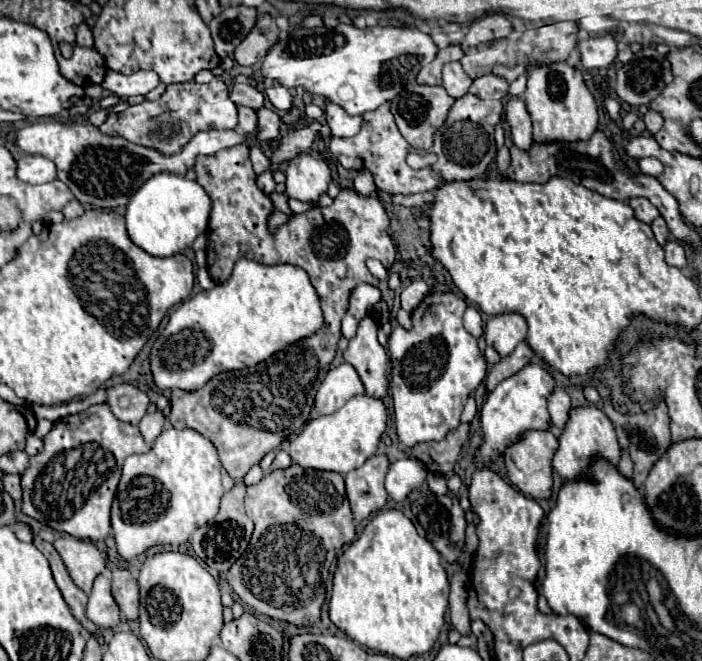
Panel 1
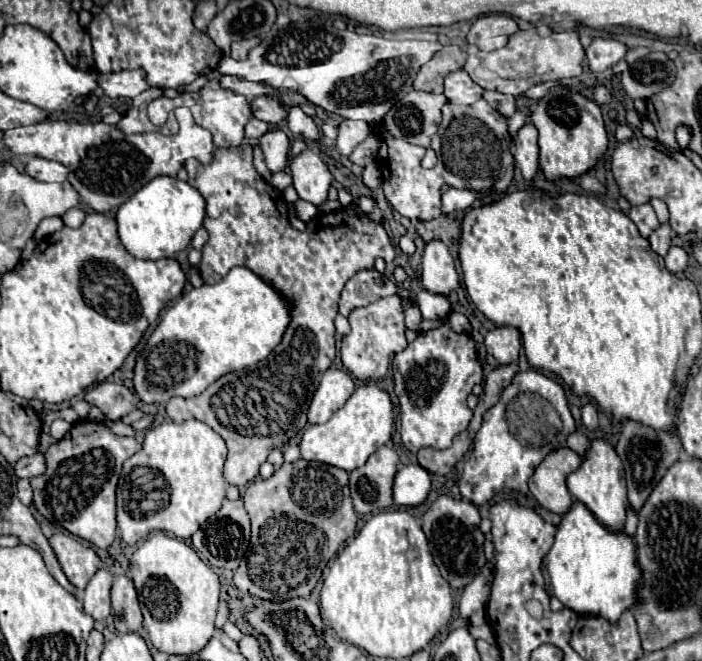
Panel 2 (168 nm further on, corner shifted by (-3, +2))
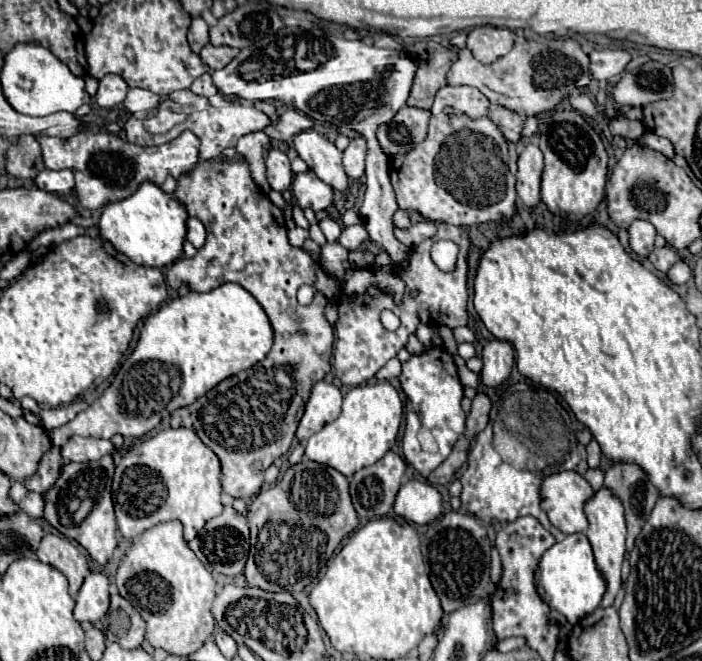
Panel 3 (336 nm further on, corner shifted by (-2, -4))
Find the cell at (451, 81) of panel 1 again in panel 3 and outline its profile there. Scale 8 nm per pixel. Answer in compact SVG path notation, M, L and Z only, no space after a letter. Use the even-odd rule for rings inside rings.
M442 87L436 95L434 107L430 109L432 113L440 113L444 107L452 107L456 111L462 111L464 115L468 115L470 119L478 119L478 117L486 117L490 111L490 101L486 99L486 95L482 95L476 87Z

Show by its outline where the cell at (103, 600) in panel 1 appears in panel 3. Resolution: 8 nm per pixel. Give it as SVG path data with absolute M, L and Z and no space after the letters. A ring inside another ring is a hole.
M90 573L82 583L76 605L74 605L74 619L76 621L100 621L108 611L108 577L102 573Z

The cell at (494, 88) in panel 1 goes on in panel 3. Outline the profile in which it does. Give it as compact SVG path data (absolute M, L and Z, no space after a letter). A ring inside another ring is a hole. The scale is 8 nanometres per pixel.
M492 105L490 107L490 115L488 115L494 125L502 131L502 135L512 141L512 143L518 143L522 139L522 125L524 125L524 119L514 113L514 111L508 111L504 107L498 107L498 105Z

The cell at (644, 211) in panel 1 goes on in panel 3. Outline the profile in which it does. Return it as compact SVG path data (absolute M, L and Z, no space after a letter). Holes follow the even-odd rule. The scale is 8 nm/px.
M634 221L628 229L628 235L630 235L630 247L636 255L642 255L642 257L648 257L650 251L654 249L654 237L656 237L656 229L648 223L648 221Z

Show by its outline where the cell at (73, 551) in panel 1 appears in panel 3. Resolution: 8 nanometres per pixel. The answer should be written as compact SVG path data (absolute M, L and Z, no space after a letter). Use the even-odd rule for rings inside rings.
M46 533L40 541L36 555L40 561L54 565L56 569L60 569L66 575L66 579L70 583L70 595L72 597L78 593L84 577L90 573L86 555L66 537Z

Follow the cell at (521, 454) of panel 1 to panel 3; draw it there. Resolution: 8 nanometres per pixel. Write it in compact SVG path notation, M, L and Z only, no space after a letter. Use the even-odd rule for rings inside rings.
M574 471L550 475L542 483L542 507L552 525L564 535L586 531L588 517L584 513L584 505L590 497L594 497L594 489Z

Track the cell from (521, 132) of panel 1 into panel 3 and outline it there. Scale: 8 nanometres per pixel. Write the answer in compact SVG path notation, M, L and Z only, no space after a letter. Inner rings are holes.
M526 145L517 161L516 192L526 207L540 203L540 177L542 177L542 151L536 145Z

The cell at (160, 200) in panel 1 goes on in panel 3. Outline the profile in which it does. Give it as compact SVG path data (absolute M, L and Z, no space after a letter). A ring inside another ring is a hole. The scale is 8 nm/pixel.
M146 181L130 197L104 207L98 221L98 231L102 239L106 239L118 253L126 255L132 263L144 267L166 267L182 255L186 219L186 209L172 195Z

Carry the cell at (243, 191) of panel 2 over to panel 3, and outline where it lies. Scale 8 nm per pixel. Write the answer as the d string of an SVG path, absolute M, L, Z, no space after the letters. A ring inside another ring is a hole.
M224 159L198 161L190 173L178 179L174 197L182 201L182 205L186 205L186 211L190 217L198 217L204 223L206 243L202 245L202 249L198 249L198 253L192 259L180 257L168 269L166 273L168 287L178 291L180 285L186 283L190 291L204 293L224 283L238 283L262 305L274 329L274 343L264 361L256 363L254 367L246 371L240 371L238 375L224 379L222 383L218 383L212 391L208 391L204 397L200 397L192 405L176 409L170 419L172 427L194 429L196 435L202 439L202 443L218 455L220 465L222 465L222 491L228 493L230 497L240 497L248 501L260 491L262 481L264 481L264 471L274 463L276 457L282 457L284 453L288 453L294 441L296 427L302 419L310 389L314 387L314 383L322 381L326 373L330 371L334 331L322 313L326 297L320 291L316 291L314 303L310 303L308 307L298 305L296 301L298 287L314 285L316 281L312 259L306 251L292 247L288 243L282 209L272 205L270 199L262 193L262 189L254 183L246 161L224 161Z

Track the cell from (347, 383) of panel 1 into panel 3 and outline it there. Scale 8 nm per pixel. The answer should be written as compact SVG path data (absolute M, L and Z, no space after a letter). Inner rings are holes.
M318 381L310 391L304 415L296 429L296 439L308 439L316 431L320 431L326 423L334 421L342 407L342 393L336 385Z

